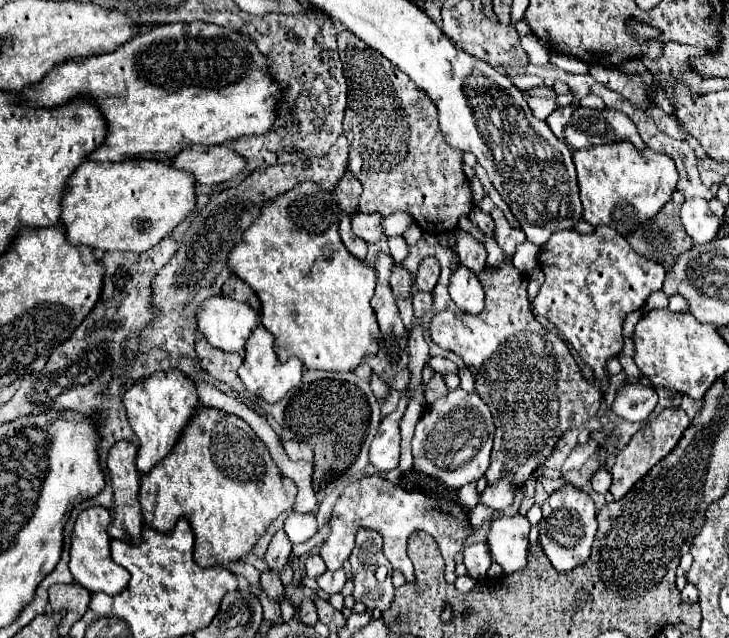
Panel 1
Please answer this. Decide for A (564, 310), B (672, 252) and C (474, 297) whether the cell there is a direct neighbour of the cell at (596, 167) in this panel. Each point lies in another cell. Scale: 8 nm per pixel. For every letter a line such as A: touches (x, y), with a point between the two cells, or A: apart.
A: touches (612, 229)
B: touches (656, 215)
C: apart

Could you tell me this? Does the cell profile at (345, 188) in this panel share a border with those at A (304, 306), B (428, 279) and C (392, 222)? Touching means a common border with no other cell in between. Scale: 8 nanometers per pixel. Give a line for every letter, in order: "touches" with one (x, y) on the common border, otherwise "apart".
A: touches (337, 203)
B: apart
C: apart

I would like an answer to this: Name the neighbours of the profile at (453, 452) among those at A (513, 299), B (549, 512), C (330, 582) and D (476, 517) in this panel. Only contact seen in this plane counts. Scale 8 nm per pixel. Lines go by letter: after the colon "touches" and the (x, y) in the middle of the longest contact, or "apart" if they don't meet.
A: touches (493, 424)
B: apart
C: apart
D: apart

